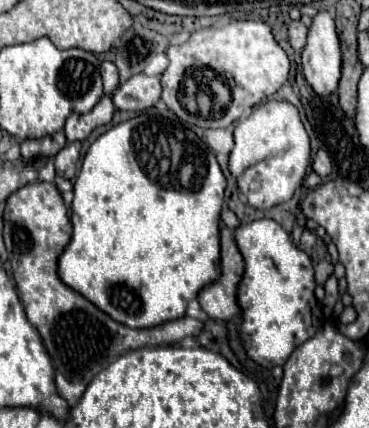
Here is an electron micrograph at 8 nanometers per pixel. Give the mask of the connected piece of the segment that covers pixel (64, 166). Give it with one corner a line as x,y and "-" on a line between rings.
74,141
74,143
66,145
64,149
60,149
60,153
54,157
56,173
58,173
60,177
64,177
64,179
74,181
78,157
80,157
80,141

